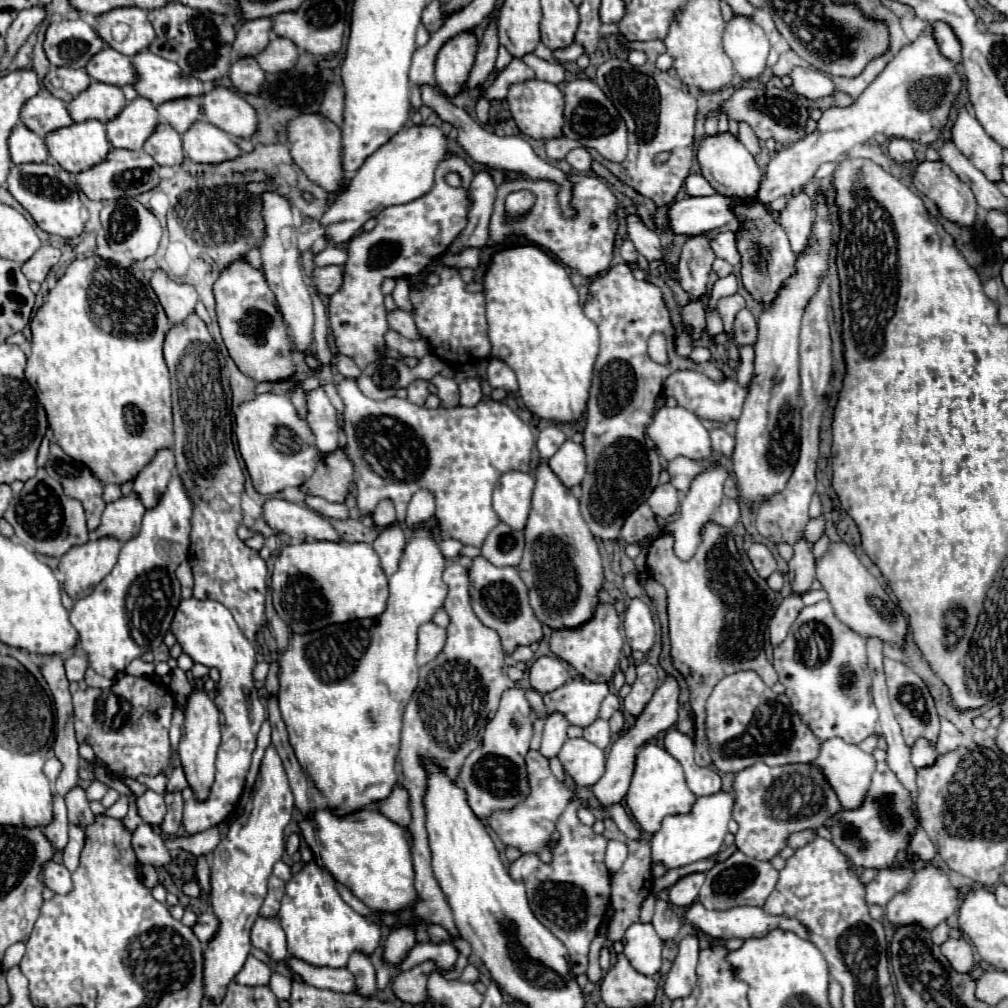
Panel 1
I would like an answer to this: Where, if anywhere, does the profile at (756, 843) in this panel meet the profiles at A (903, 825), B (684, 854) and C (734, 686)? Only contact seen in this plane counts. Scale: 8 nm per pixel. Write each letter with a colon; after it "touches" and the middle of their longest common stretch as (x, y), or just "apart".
A: touches (832, 817)
B: touches (733, 806)
C: touches (773, 766)

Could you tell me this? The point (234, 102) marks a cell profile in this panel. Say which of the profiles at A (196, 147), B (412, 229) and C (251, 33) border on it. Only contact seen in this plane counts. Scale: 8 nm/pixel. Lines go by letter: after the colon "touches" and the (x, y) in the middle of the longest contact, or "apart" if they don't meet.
A: touches (218, 127)
B: apart
C: apart

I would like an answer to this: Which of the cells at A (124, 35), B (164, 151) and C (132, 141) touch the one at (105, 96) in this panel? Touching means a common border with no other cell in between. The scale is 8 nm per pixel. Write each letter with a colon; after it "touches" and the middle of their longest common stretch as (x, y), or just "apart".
A: apart
B: apart
C: touches (119, 114)

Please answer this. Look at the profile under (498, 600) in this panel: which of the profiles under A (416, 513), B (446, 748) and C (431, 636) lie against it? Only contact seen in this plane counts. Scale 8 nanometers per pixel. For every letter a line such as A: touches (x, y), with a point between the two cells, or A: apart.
A: apart
B: touches (479, 618)
C: apart

